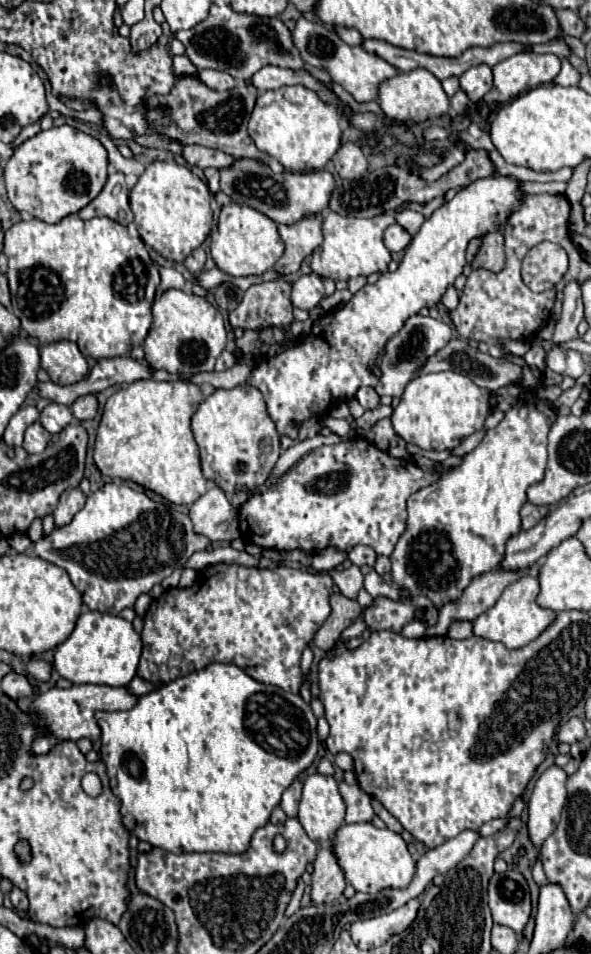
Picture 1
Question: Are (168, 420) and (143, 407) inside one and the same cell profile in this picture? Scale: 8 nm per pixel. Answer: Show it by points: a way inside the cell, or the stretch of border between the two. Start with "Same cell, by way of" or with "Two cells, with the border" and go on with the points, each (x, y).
Same cell, by way of (152, 418)

